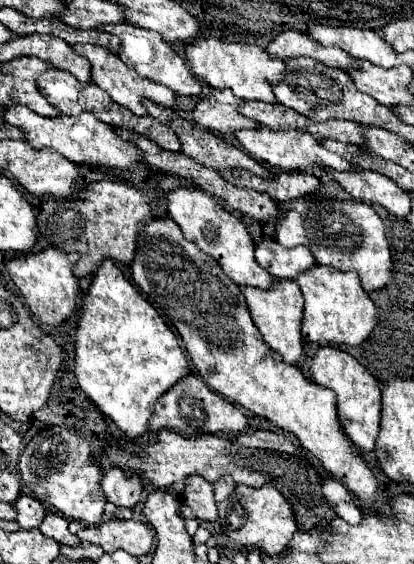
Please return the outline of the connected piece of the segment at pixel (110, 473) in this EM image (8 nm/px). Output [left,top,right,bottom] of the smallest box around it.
[101,468,143,508]

